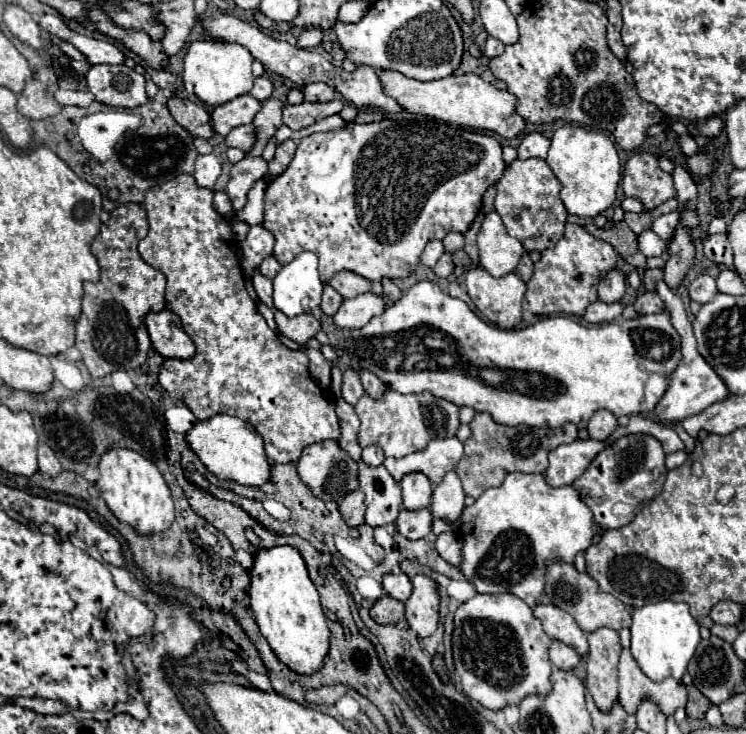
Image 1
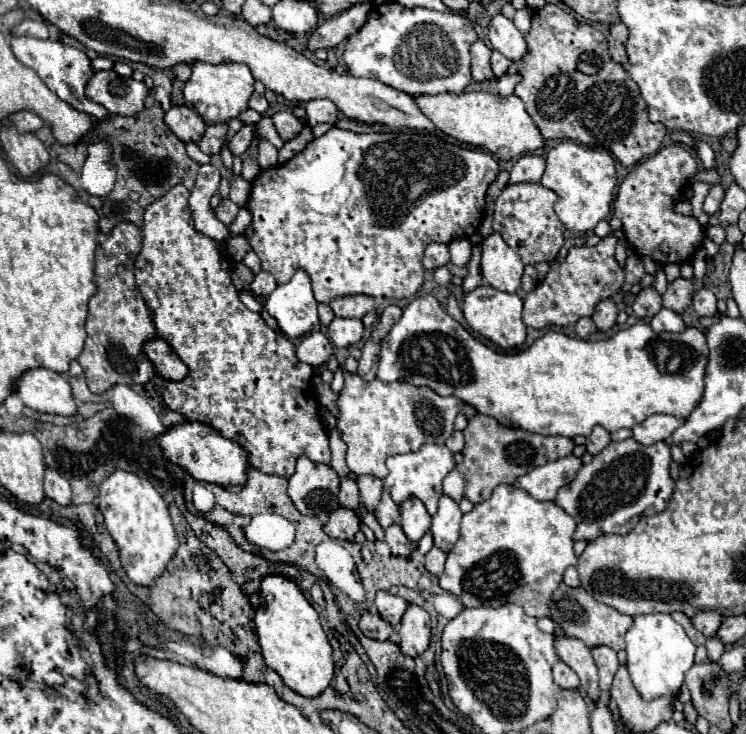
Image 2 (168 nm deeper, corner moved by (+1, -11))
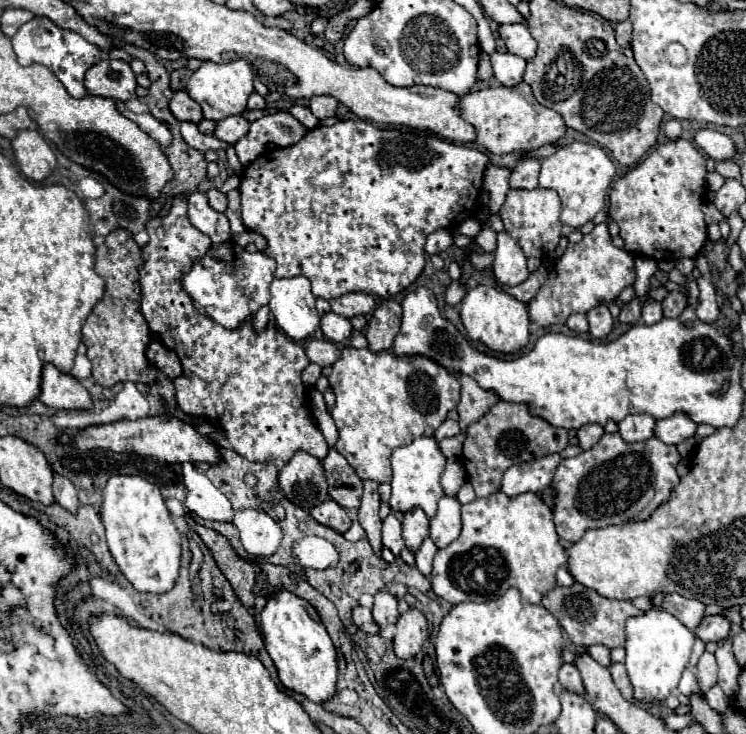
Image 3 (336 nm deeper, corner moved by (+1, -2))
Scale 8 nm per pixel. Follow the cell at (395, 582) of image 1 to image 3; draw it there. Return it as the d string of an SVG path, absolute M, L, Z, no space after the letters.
M378 591L376 593L376 601L372 607L372 617L376 621L376 625L380 629L384 629L386 625L394 625L398 619L398 599L386 591Z

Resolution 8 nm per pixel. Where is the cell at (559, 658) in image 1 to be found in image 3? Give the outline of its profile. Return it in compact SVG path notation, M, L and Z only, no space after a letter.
M562 665L560 669L560 683L566 691L574 691L578 695L584 695L584 685L582 685L582 677L580 671L574 665Z

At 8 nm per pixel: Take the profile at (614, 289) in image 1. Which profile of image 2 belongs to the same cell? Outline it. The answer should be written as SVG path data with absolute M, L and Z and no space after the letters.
M606 298L596 304L596 312L594 312L592 320L600 330L610 330L616 324L616 316L618 316L616 302L612 298Z

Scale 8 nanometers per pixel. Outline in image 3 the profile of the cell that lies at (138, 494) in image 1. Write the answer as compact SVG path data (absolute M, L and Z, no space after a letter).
M114 475L108 479L100 509L106 541L118 569L140 593L166 593L176 585L180 569L180 533L164 505L160 489L138 475Z

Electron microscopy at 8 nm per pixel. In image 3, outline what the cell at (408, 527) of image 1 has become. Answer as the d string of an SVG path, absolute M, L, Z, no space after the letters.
M390 513L384 523L382 523L382 543L384 547L388 547L396 557L400 555L400 551L404 549L404 539L402 539L402 523L394 517L394 513Z

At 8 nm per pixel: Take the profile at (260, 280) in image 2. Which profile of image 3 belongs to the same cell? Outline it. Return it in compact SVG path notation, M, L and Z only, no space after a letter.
M234 241L210 245L204 257L192 263L192 269L182 275L182 289L192 297L194 307L220 323L226 329L238 329L244 321L252 319L260 307L268 305L268 287L274 279L276 261L266 253L250 253Z

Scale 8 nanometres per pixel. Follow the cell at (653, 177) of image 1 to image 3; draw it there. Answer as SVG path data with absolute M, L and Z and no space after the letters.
M684 139L658 145L636 169L620 177L610 191L608 215L618 223L624 249L654 261L678 261L696 257L704 249L708 233L702 205L706 203L706 159L694 143Z

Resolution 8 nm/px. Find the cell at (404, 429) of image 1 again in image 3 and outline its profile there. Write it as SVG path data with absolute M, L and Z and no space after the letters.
M346 345L342 349L342 359L332 365L332 373L328 377L330 387L336 395L336 405L332 417L338 427L338 443L336 451L354 467L360 479L372 479L378 483L390 483L390 455L396 447L404 447L412 443L416 437L432 435L440 423L446 419L450 409L456 409L460 399L460 381L456 375L448 373L442 365L426 359L422 355L410 355L410 359L398 359L394 351L374 353L370 349L354 349Z

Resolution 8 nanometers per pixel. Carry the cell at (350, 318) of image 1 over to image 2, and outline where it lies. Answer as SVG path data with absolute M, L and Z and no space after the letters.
M334 318L328 326L328 338L336 346L358 344L364 336L364 324L360 318Z

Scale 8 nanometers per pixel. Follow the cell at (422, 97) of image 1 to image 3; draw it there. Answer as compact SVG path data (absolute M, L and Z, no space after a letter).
M518 83L514 87L488 87L482 91L470 91L464 95L458 103L462 119L466 119L470 125L478 131L478 143L486 147L490 153L504 155L504 153L516 153L524 149L534 149L544 143L556 143L566 133L566 123L562 123L562 117L542 107L528 83Z

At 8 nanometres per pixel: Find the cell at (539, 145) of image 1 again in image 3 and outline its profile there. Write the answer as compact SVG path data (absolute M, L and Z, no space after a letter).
M524 159L516 163L516 167L512 169L512 177L510 177L510 189L536 189L538 173L540 173L538 159Z

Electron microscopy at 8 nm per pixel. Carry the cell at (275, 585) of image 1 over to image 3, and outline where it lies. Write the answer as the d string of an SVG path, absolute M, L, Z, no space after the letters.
M278 591L268 599L266 607L262 609L260 625L266 651L274 661L274 667L278 669L280 683L314 703L326 703L328 699L332 699L338 681L336 647L326 627L320 623L316 609L294 593Z

